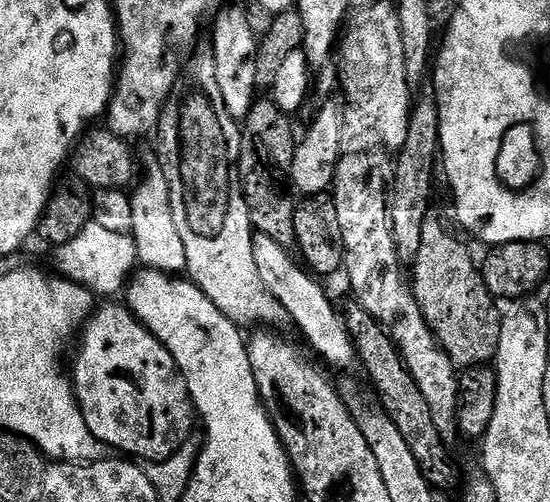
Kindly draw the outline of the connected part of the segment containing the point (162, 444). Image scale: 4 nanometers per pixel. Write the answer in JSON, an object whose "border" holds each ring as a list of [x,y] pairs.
{"border":[[[97,305],[92,313],[88,315],[82,327],[82,333],[78,338],[79,342],[80,351],[76,354],[76,363],[73,364],[72,370],[70,369],[70,381],[72,383],[72,391],[76,393],[76,402],[80,405],[80,411],[86,420],[86,428],[90,428],[90,432],[94,432],[94,436],[98,441],[103,442],[105,446],[111,448],[113,451],[119,452],[121,455],[131,456],[133,459],[143,460],[144,462],[163,462],[165,458],[182,449],[185,443],[187,443],[184,441],[187,440],[188,433],[192,430],[192,422],[194,426],[194,407],[192,397],[188,391],[188,385],[182,376],[182,372],[178,368],[178,364],[174,360],[174,356],[170,356],[167,348],[136,319],[135,314],[128,309],[127,305]]]}

